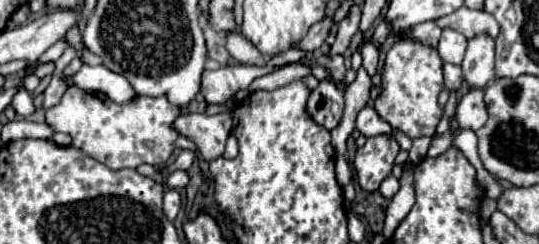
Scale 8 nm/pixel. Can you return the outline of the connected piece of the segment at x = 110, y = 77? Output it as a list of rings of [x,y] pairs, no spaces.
[[[82,65],[82,69],[74,77],[68,77],[66,81],[68,81],[68,85],[74,83],[74,85],[78,85],[84,91],[104,93],[116,103],[126,103],[126,101],[130,101],[136,95],[132,85],[122,75],[112,73],[104,65],[98,65],[98,67]]]

